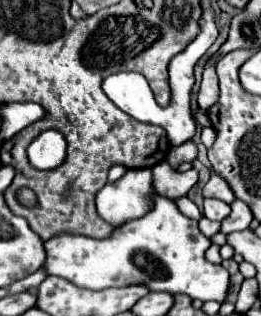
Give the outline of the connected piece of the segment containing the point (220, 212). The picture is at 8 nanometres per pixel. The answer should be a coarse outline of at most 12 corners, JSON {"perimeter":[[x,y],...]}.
{"perimeter":[[204,200],[204,218],[224,220],[230,206],[214,200]]}

